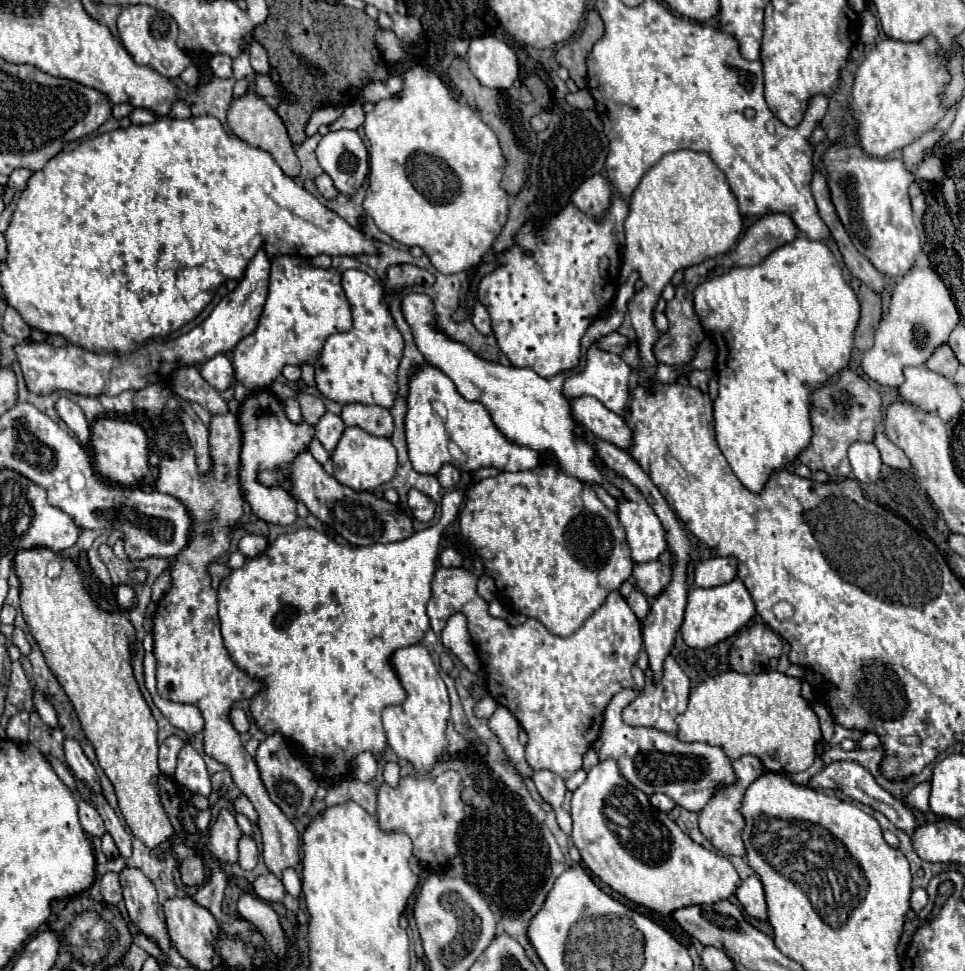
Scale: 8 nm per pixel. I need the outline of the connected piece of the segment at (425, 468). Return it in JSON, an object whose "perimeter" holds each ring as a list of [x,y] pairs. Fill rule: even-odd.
{"perimeter":[[[431,364],[413,368],[409,376],[405,436],[407,436],[409,460],[413,468],[421,474],[437,474],[439,468],[447,462],[457,464],[457,460],[449,454],[449,446],[447,446],[449,436],[465,452],[467,460],[457,468],[467,472],[475,472],[485,466],[495,466],[499,470],[509,470],[509,472],[531,470],[539,464],[541,458],[533,448],[517,446],[509,442],[503,436],[503,432],[493,424],[489,412],[479,402],[467,402],[457,392],[453,380]]]}

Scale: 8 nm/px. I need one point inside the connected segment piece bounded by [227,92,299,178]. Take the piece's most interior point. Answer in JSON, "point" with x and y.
{"point":[250,118]}

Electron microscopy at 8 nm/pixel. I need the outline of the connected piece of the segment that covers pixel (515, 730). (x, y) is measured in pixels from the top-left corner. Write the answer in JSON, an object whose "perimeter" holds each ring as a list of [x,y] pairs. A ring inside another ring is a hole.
{"perimeter":[[[497,706],[497,710],[489,718],[489,728],[497,736],[501,748],[509,756],[511,764],[515,766],[515,770],[521,776],[531,776],[533,770],[525,762],[525,748],[517,740],[517,736],[519,736],[519,722],[517,722],[517,718],[507,708]]]}

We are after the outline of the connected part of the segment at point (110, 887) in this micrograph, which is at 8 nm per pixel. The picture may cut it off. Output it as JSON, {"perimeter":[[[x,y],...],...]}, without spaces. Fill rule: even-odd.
{"perimeter":[[[109,872],[101,878],[101,898],[105,904],[115,906],[121,900],[121,884],[119,884],[119,874]]]}

